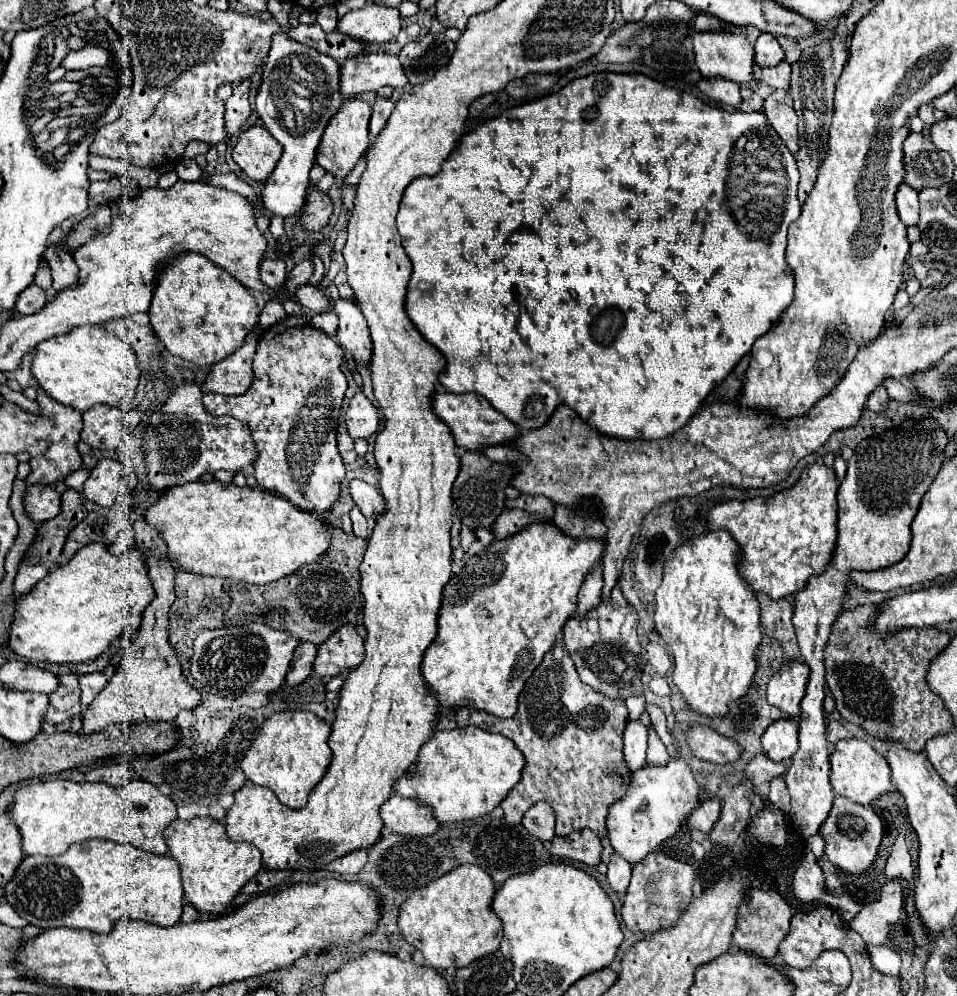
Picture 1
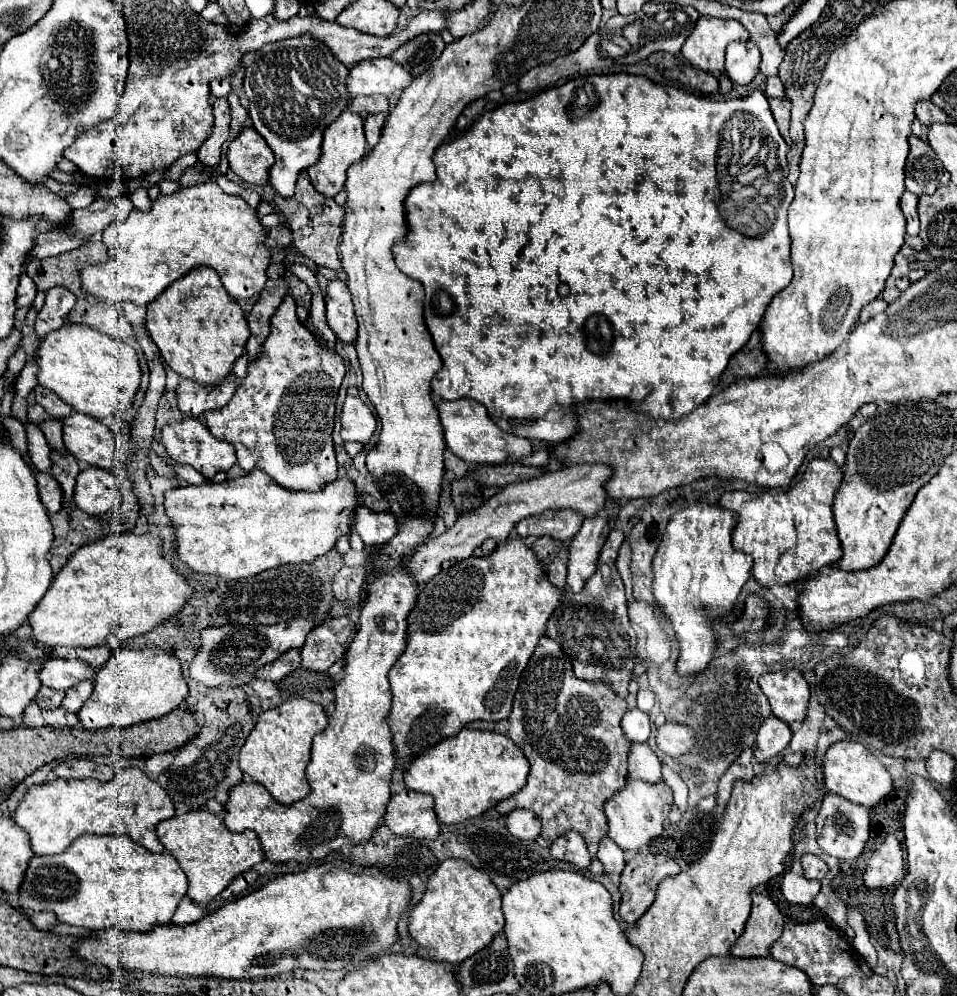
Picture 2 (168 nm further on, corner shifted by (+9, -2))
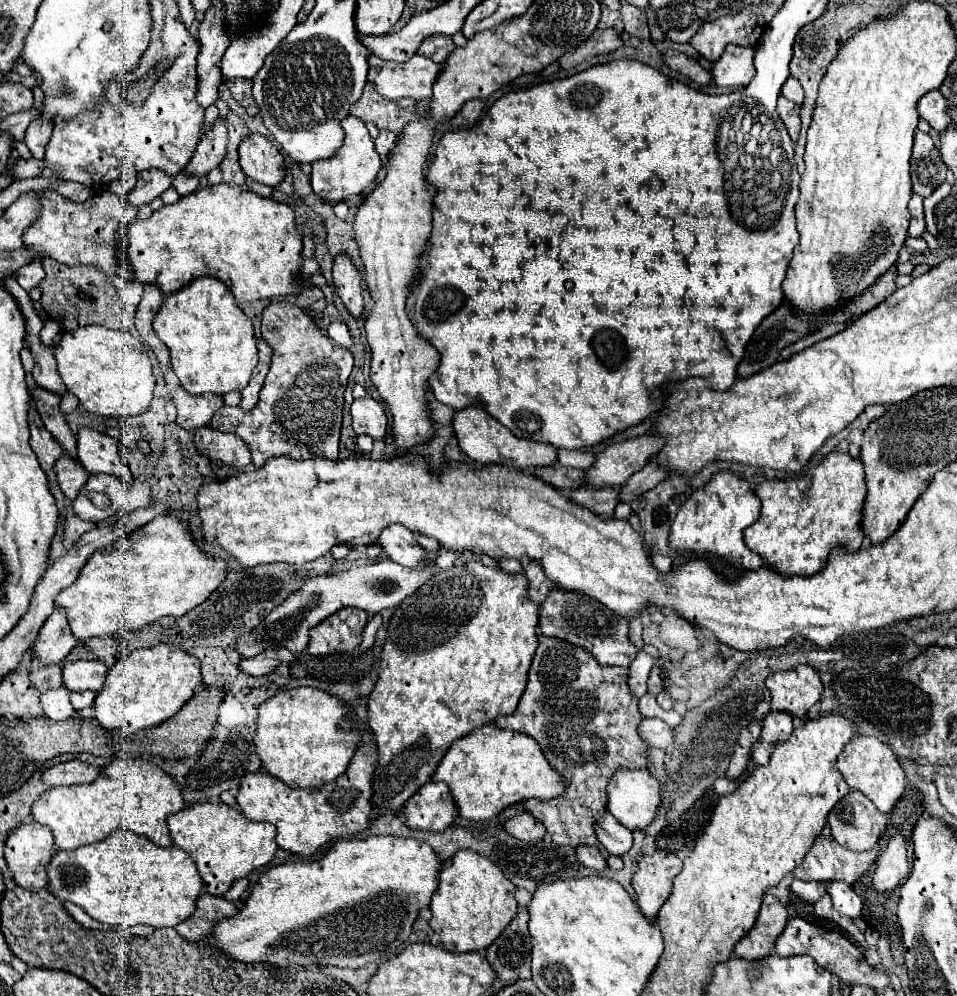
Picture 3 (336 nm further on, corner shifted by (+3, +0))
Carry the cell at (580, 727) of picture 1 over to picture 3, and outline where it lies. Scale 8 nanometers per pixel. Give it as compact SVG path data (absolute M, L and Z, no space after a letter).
M539 635L539 647L535 651L529 677L527 677L527 689L521 695L521 701L515 709L515 713L507 717L499 717L495 723L503 729L521 731L529 737L533 737L541 749L545 751L545 757L549 763L561 771L563 775L569 775L569 787L561 797L555 797L551 801L537 801L529 799L525 801L525 809L535 815L551 835L553 843L557 845L595 845L601 849L599 839L593 829L593 815L603 813L607 805L605 787L611 775L617 767L647 767L647 751L649 747L639 737L637 727L641 723L641 713L637 709L637 697L627 687L627 667L603 667L599 665L589 651L583 647L565 643L561 639L551 639Z

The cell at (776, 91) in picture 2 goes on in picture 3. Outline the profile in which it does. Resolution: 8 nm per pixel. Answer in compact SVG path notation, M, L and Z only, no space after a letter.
M789 77L787 81L785 81L785 85L783 85L783 97L787 97L787 99L791 99L793 103L797 103L797 105L801 105L803 103L803 89L801 89L801 85L799 85L799 81L795 79L795 77Z

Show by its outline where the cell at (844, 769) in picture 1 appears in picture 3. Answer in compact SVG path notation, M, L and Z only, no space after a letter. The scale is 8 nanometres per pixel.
M859 735L853 741L849 741L837 759L837 767L843 775L843 779L847 781L847 785L851 789L861 791L867 799L871 799L879 811L891 811L893 805L899 801L899 797L905 791L907 775L905 775L905 769L903 769L899 757L893 755L891 747L883 741L879 741L877 737Z

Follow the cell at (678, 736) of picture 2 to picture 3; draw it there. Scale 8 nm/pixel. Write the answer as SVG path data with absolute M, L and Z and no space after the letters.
M643 719L641 727L637 731L649 747L667 749L673 745L673 729L661 719Z

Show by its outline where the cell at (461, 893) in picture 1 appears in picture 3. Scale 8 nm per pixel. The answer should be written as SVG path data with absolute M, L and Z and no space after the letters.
M461 849L441 871L441 883L429 909L433 913L429 925L441 937L447 951L485 951L517 913L515 885L489 857Z

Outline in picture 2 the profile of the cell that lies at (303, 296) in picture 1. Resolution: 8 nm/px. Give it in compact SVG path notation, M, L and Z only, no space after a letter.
M291 295L283 299L275 315L271 317L271 333L263 343L263 349L255 361L249 363L247 375L235 391L233 399L221 407L205 413L205 421L213 437L225 439L233 443L237 451L239 465L245 473L253 469L265 471L277 485L291 491L319 493L323 485L337 479L337 461L333 451L333 417L335 417L335 401L337 391L345 375L343 359L325 347L321 347L315 337L303 327L303 323L295 315L297 303Z

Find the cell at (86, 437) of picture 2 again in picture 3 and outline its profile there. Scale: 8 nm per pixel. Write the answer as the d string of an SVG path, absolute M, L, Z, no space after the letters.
M83 427L77 437L77 457L89 473L115 475L123 485L133 481L127 461L121 457L119 443L95 429Z

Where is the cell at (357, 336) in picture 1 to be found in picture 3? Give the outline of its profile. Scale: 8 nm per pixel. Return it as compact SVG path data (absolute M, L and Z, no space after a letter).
M347 253L339 255L333 261L333 283L343 305L349 309L349 313L353 317L361 317L365 309L365 301L363 301L365 283L363 283L359 269L353 265Z

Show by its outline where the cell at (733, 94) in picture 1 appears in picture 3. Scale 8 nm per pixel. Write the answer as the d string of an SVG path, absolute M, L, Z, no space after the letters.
M675 51L675 53L667 59L667 65L669 65L673 71L683 73L685 77L689 77L689 79L691 79L693 83L697 83L697 85L709 85L709 81L711 81L709 71L705 71L695 59L687 57L685 53Z

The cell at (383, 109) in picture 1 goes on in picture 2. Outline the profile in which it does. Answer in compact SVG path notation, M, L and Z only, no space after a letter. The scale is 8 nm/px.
M371 113L371 115L365 119L367 151L373 149L373 145L379 141L379 133L381 133L381 127L385 125L385 117L387 117L387 113Z

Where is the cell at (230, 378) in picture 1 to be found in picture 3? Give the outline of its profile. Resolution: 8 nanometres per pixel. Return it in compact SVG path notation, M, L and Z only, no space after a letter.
M177 387L171 397L177 407L177 425L183 427L185 431L195 431L209 425L215 411L223 407L223 397L217 395L193 397L187 395L181 387Z

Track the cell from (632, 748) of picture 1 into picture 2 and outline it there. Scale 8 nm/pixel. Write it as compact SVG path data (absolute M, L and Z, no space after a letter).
M631 709L623 715L621 729L631 743L643 743L643 741L649 739L649 733L651 733L649 715L641 713L639 709Z

